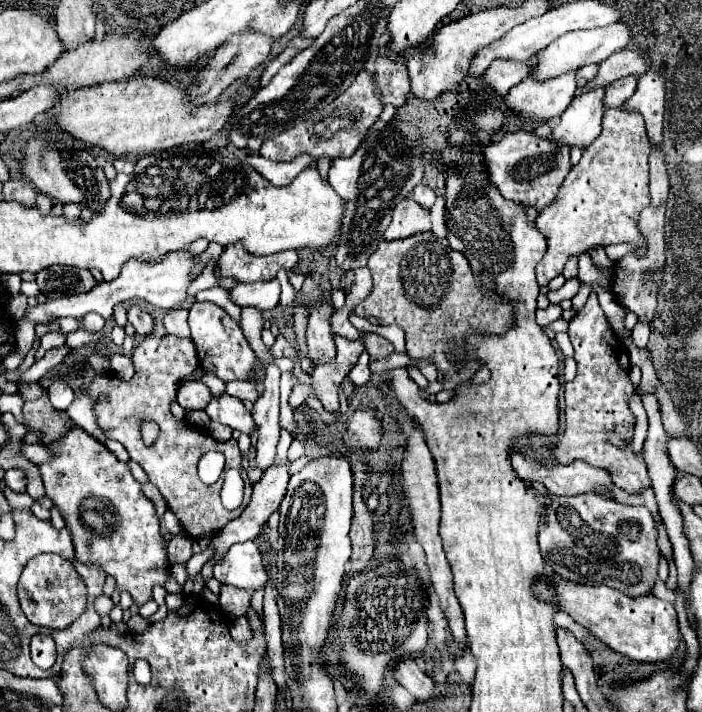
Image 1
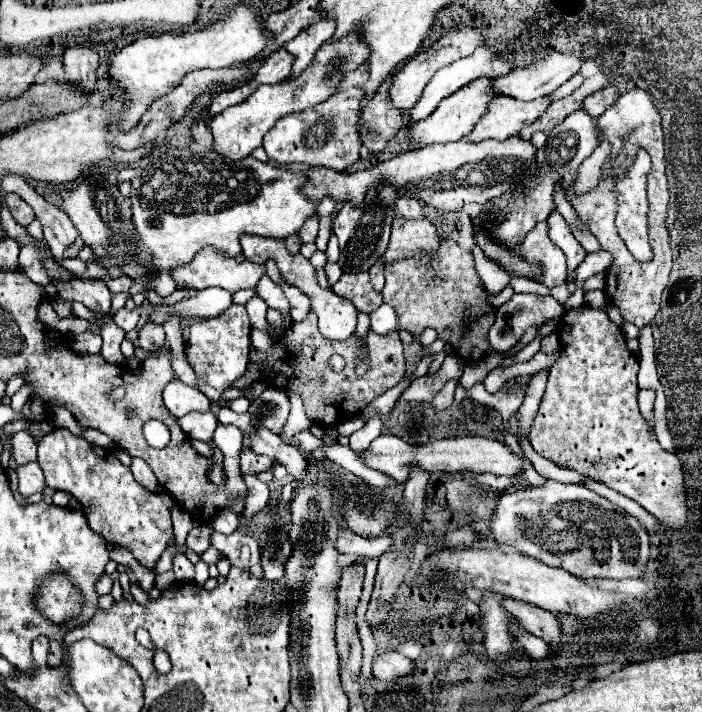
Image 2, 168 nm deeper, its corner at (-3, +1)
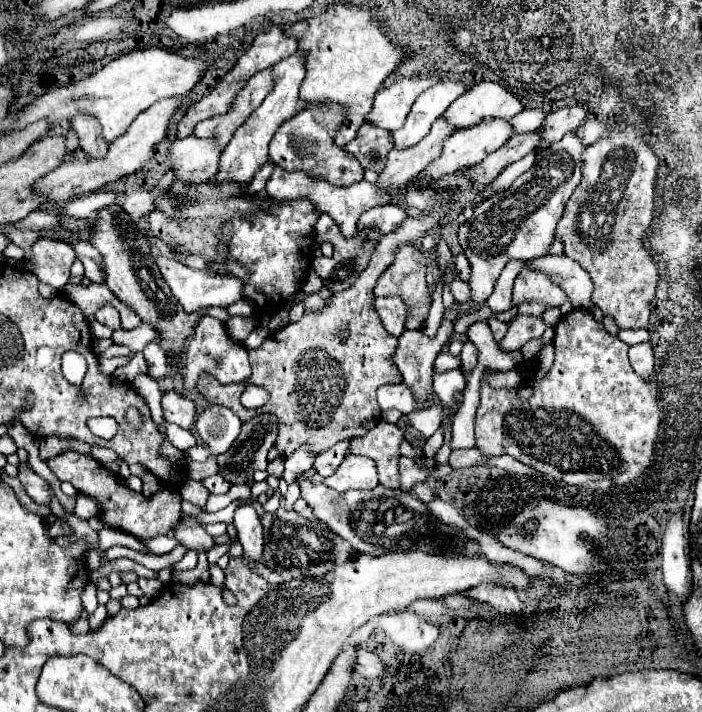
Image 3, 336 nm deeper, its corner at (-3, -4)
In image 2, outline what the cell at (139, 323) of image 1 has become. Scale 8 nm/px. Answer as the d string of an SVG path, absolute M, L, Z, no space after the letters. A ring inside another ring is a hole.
M147 320L143 324L143 328L139 330L139 346L145 352L157 352L157 348L161 348L165 344L165 330L161 324L153 324L151 320Z

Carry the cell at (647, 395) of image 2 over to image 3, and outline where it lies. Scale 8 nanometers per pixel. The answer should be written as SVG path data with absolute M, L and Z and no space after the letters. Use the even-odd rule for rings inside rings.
M649 343L633 345L631 353L629 353L629 359L631 359L631 365L633 365L637 375L647 379L655 373L655 369L653 369L653 351L651 351Z

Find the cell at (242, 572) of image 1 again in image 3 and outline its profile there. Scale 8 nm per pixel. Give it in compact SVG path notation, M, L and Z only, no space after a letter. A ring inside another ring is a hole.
M183 521L173 525L175 529L175 537L179 541L179 545L183 545L185 549L195 549L195 551L209 551L213 547L213 537L205 533L205 529L201 525L185 525Z

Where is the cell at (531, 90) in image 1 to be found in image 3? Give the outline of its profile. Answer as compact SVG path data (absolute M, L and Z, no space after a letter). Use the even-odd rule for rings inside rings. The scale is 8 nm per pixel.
M487 121L487 123L481 123L481 125L475 125L473 129L465 129L465 131L455 131L445 143L443 143L443 151L441 155L431 161L423 171L421 171L421 177L427 179L427 181L437 181L445 175L451 175L455 171L461 171L461 169L469 169L473 167L477 161L481 161L485 155L497 151L507 139L511 137L511 129L509 129L509 121Z

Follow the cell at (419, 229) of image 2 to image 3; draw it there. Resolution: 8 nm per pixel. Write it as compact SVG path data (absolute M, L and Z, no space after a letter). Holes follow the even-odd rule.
M403 245L395 255L393 265L389 265L385 269L385 273L379 277L379 281L375 285L375 295L403 299L403 303L407 305L405 329L421 329L423 321L427 319L427 313L431 307L431 297L429 297L429 289L427 289L427 281L425 281L425 271L427 271L427 265L425 265L423 253L413 245Z

